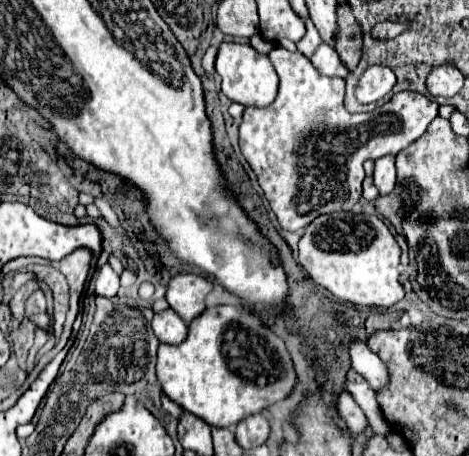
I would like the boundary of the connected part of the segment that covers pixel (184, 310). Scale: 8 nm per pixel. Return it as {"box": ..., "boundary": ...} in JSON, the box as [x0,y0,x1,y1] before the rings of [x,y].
{"box":[167,275,213,323],"boundary":[[[177,275],[169,281],[167,301],[177,315],[191,323],[205,311],[205,297],[211,289],[213,283],[201,275]]]}

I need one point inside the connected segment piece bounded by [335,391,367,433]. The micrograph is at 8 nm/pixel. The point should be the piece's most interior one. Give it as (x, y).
(350, 413)

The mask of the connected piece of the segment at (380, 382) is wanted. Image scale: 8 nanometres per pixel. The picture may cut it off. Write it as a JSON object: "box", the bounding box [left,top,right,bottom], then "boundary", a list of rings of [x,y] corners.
{"box":[349,341,389,391],"boundary":[[[353,341],[349,347],[349,357],[351,357],[351,367],[369,381],[373,391],[379,391],[383,385],[387,385],[389,373],[383,361],[373,351],[369,351],[365,341]]]}

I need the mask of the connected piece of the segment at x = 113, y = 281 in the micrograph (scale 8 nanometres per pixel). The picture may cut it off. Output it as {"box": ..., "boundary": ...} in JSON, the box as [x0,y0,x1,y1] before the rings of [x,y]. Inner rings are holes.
{"box":[95,263,119,297],"boundary":[[[105,263],[97,273],[95,293],[103,295],[103,297],[115,297],[117,289],[119,289],[119,275],[111,269],[109,263]]]}

